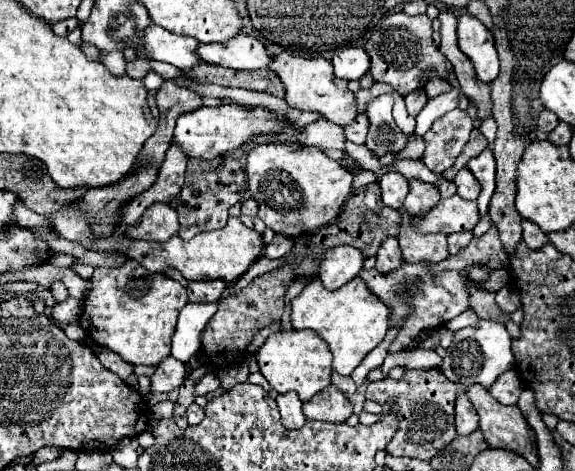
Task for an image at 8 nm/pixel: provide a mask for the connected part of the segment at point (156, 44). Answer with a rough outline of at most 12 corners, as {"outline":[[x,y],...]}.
{"outline":[[157,24],[147,26],[143,50],[151,60],[187,72],[201,64],[199,42]]}

